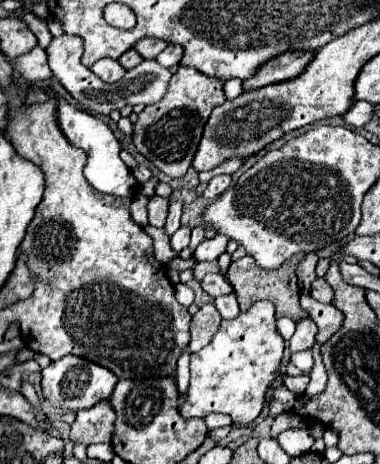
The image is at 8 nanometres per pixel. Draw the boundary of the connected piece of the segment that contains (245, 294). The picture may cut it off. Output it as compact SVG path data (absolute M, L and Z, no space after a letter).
M246 255L246 257L238 259L238 261L232 261L232 263L230 263L230 269L228 269L228 281L230 281L230 285L234 287L234 293L236 293L238 303L240 303L240 311L244 313L244 311L248 311L250 305L254 305L256 301L268 299L268 301L272 301L274 307L276 307L276 319L280 319L280 317L290 317L292 321L300 321L300 319L308 317L308 313L306 313L306 311L300 307L300 303L298 303L298 299L300 299L300 287L298 287L296 273L294 273L298 259L300 259L300 255L294 255L294 257L288 259L282 267L272 269L272 271L260 269L250 255Z

